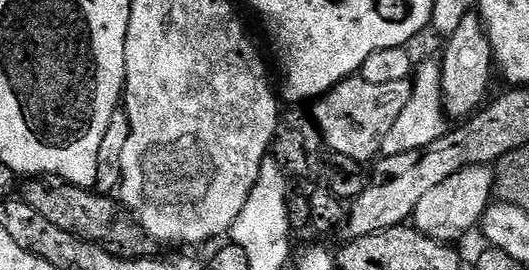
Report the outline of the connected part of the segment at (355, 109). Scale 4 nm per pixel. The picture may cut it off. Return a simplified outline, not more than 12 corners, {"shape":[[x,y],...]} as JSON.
{"shape":[[410,78],[336,83],[313,103],[323,143],[370,164],[412,100]]}

